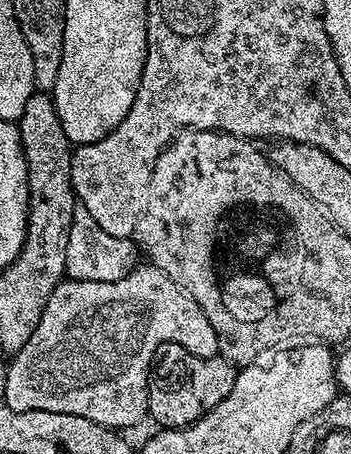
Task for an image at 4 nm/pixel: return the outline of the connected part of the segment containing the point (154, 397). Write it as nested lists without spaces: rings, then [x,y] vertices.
[[[181,344],[158,346],[148,373],[148,416],[156,419],[161,429],[185,428],[230,394],[236,374],[233,364],[219,355],[202,358],[190,354]]]

